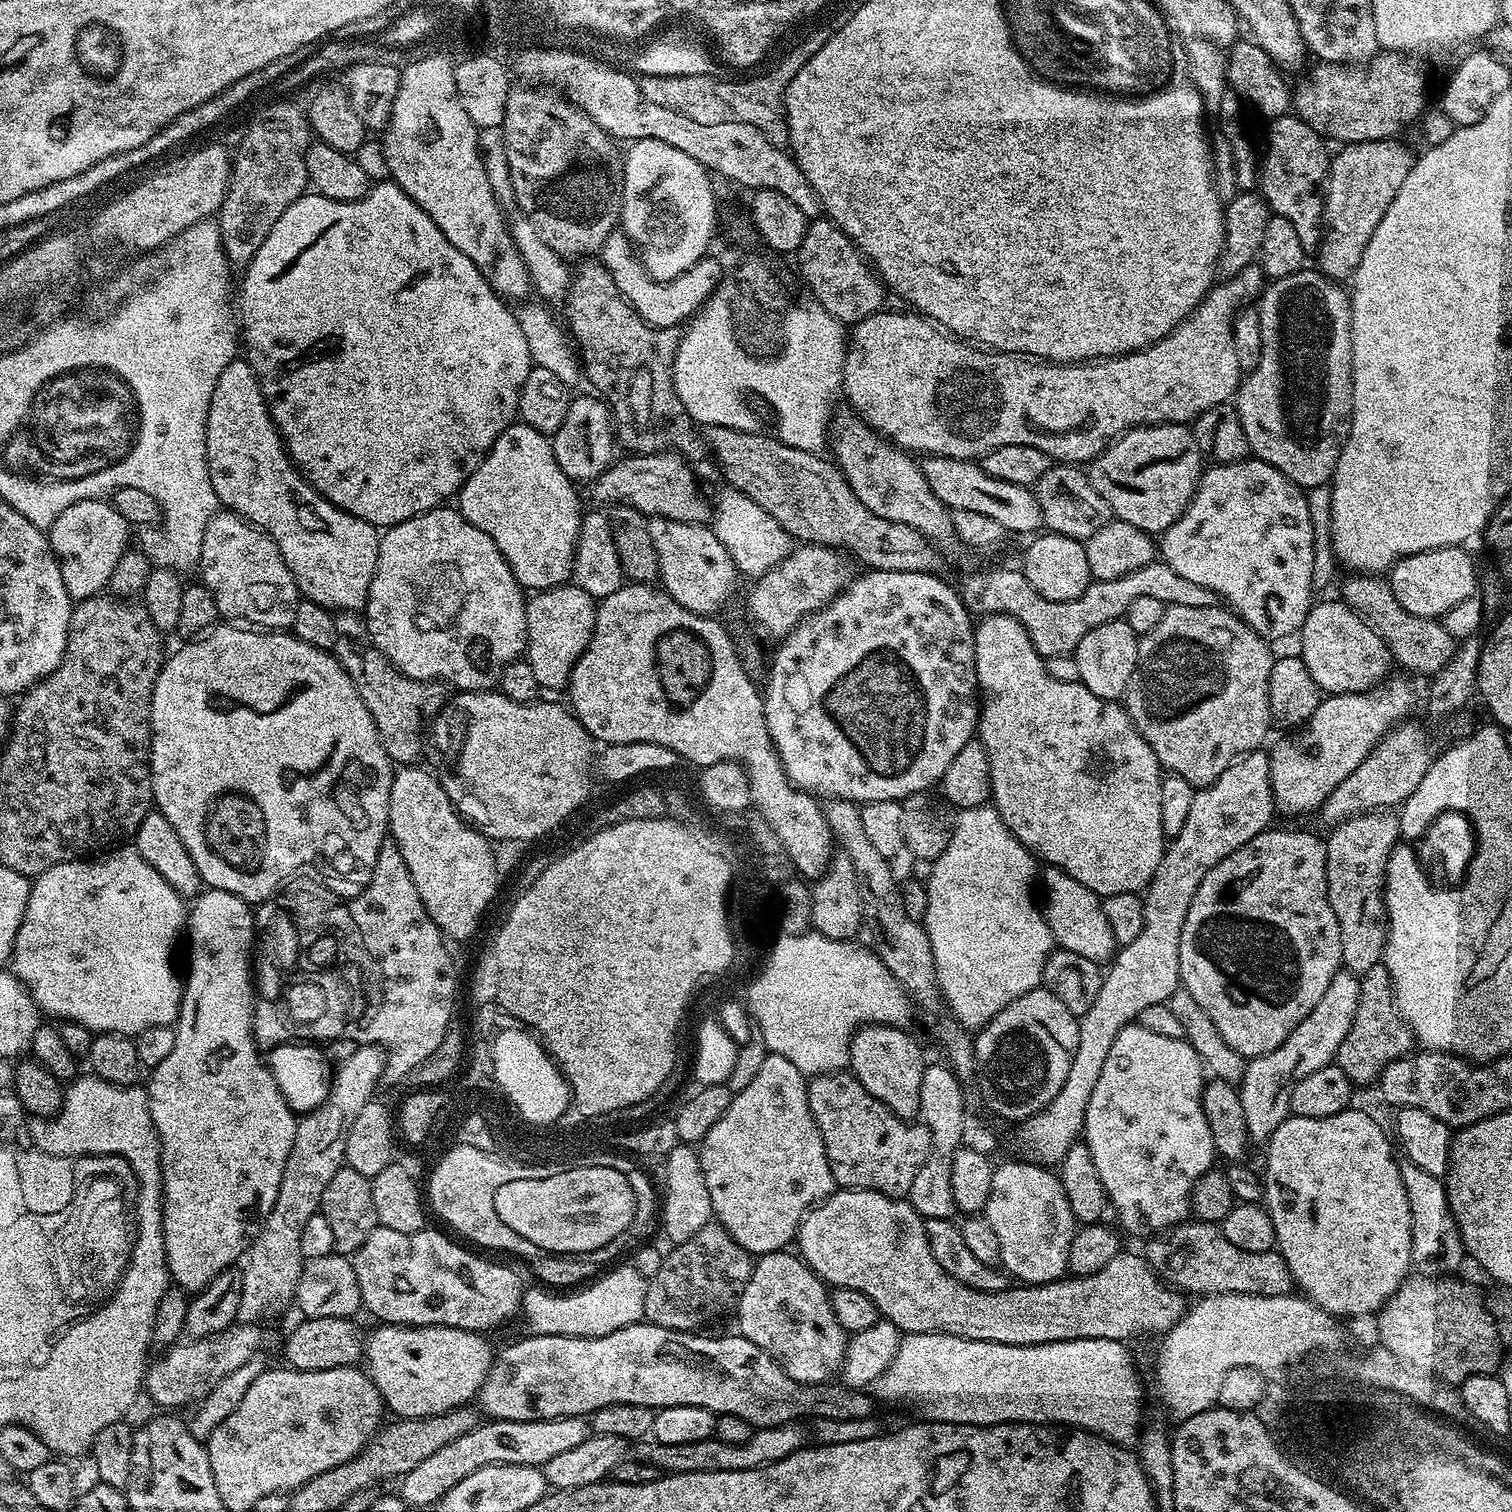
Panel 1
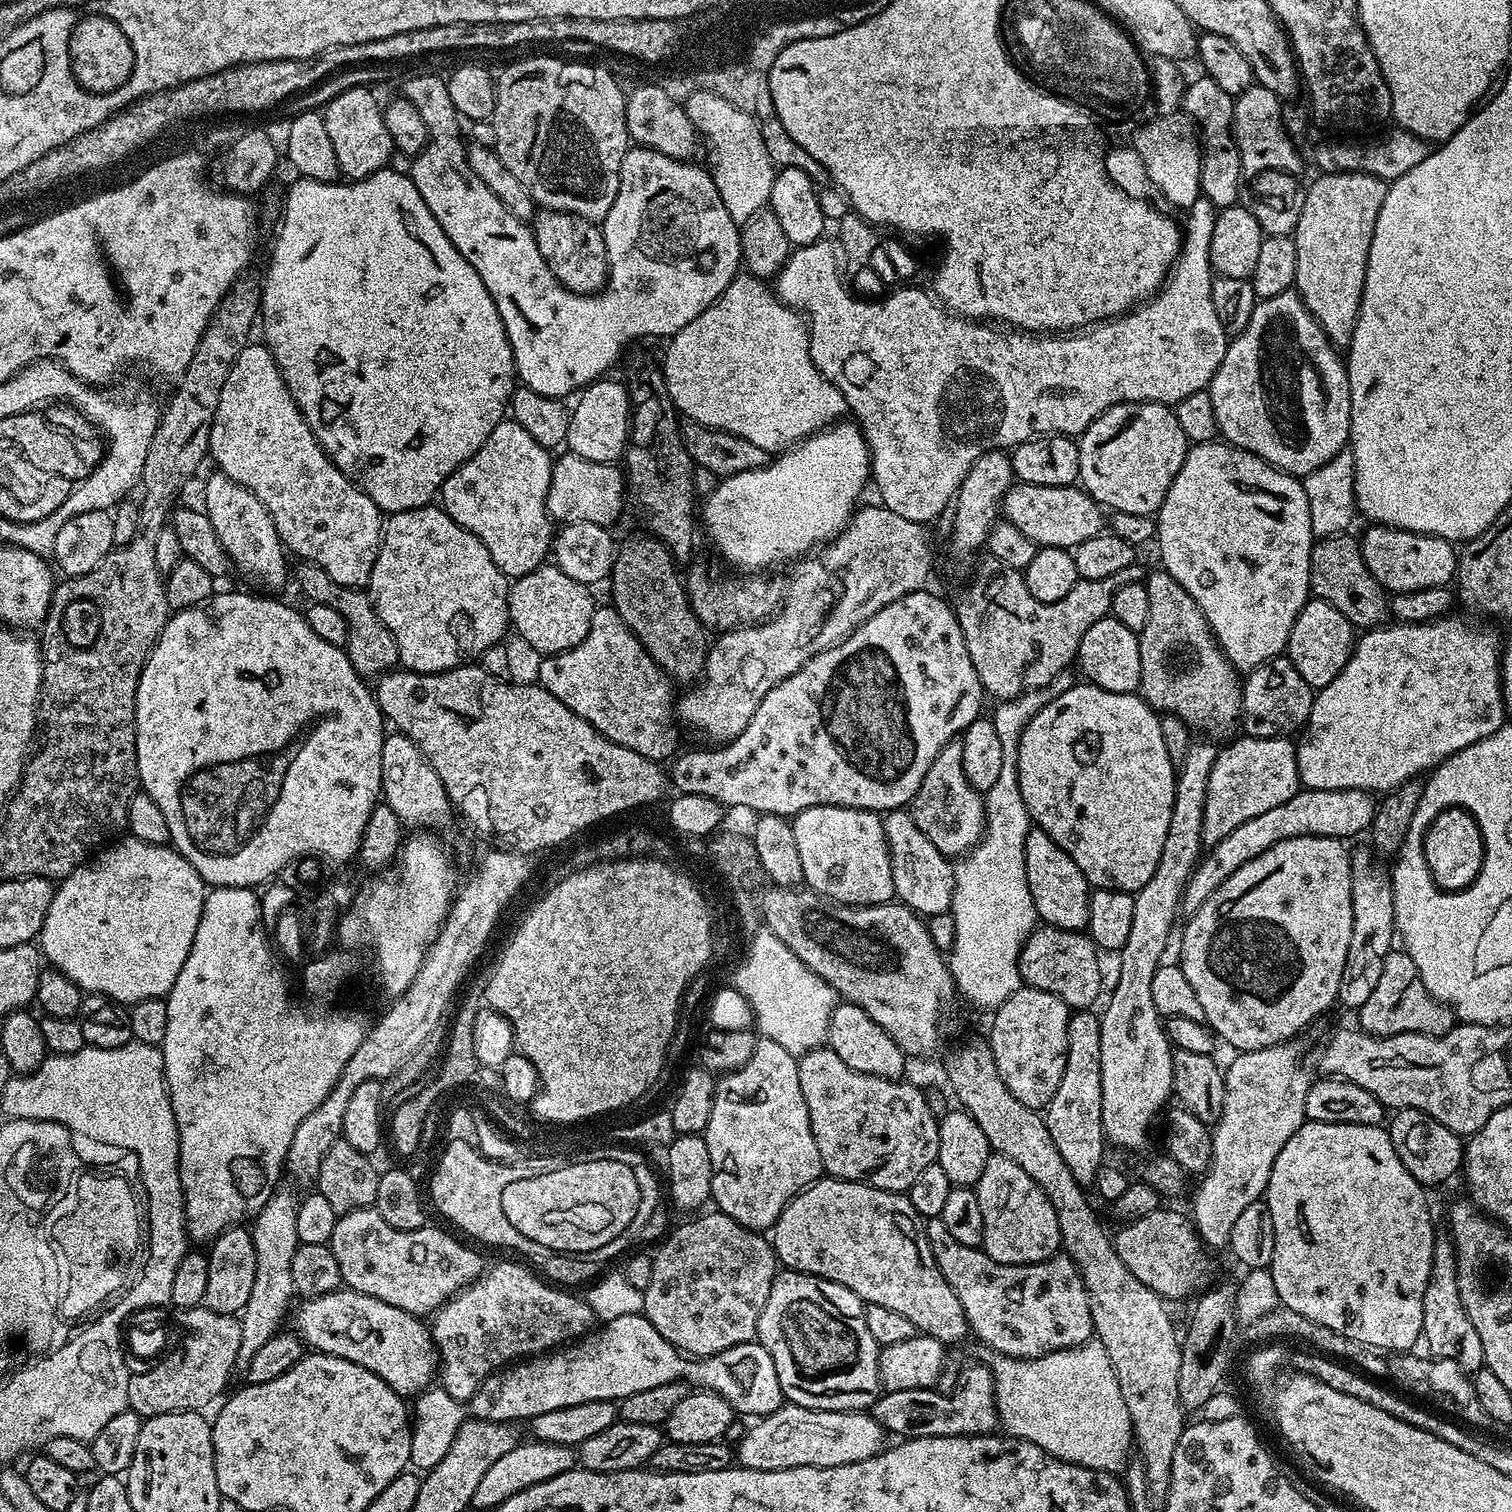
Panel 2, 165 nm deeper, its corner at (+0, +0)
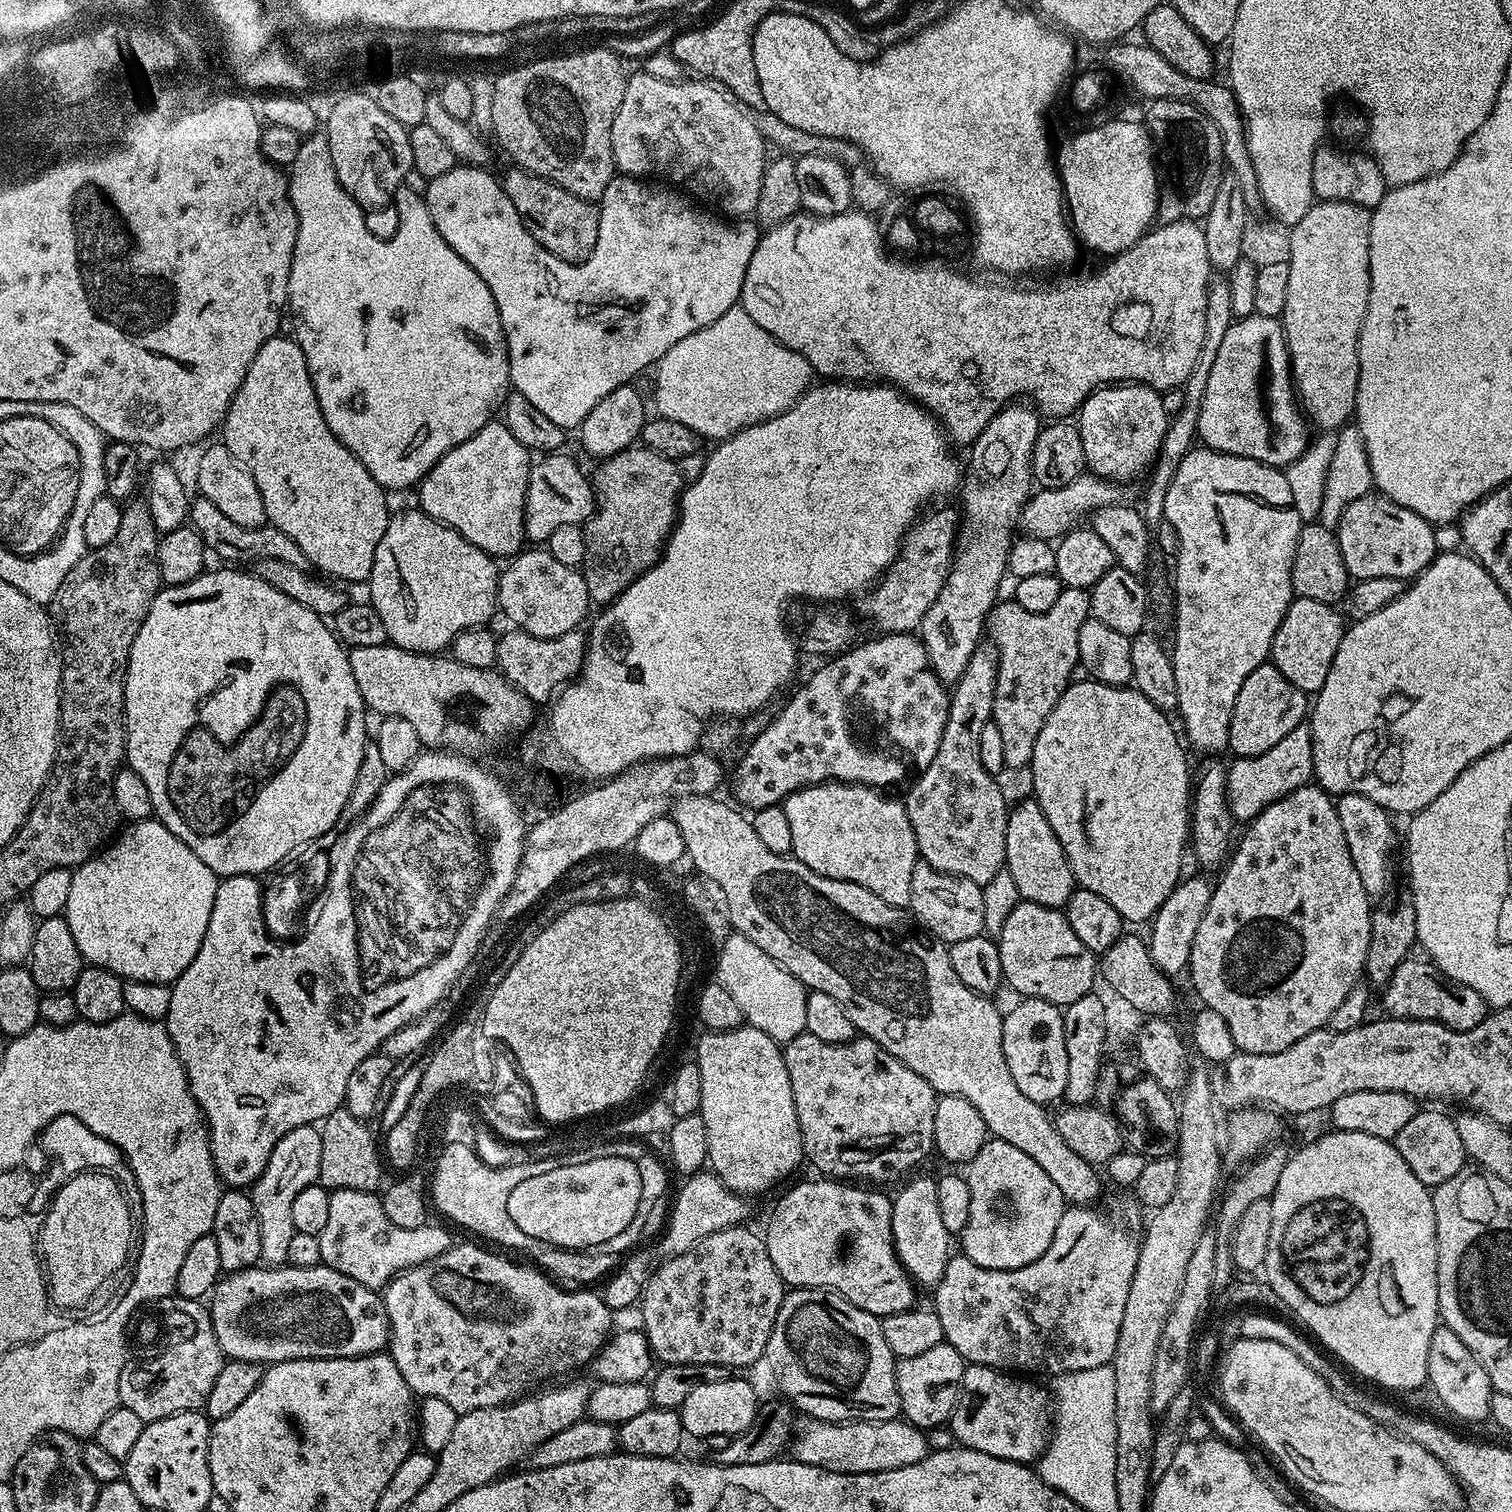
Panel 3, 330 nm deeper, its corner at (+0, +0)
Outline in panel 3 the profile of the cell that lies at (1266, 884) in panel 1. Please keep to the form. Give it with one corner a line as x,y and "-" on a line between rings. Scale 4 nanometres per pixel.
1305,786
1294,790
1286,798
1282,798
1278,802
1274,802
1270,806
1266,806
1266,810
1262,810
1262,814
1258,814
1254,819
1247,821
1244,837
1239,837
1238,843
1235,845
1234,851
1229,855
1226,863
1223,865
1224,873
1220,876
1220,881
1215,881
1212,889
1212,897
1206,906
1206,914
1202,914
1202,923
1198,926
1198,934
1194,934
1194,942
1190,950
1190,958
1188,959
1187,975
1192,975
1192,988
1200,995
1200,1004
1203,1007
1215,1010
1224,1021
1226,1026
1230,1026
1230,1034
1234,1034
1234,1042
1237,1049
1250,1054
1278,1054
1282,1050
1286,1050
1290,1046
1294,1046
1294,1042
1298,1042
1298,1038
1306,1038
1306,1034
1310,1034
1314,1030
1325,1027
1330,1018
1330,1014
1334,1014
1334,1010
1338,1010
1338,1006
1342,1004
1342,998
1346,998
1346,994
1350,994
1350,990
1365,975
1364,963
1366,962
1366,954
1370,950
1370,918
1374,911
1374,904
1370,897
1366,894
1366,890
1362,886
1362,878
1358,878
1358,870
1354,870
1354,862
1350,858
1350,850
1346,846
1346,834
1342,830
1342,822
1338,822
1338,814
1336,813
1336,805
1333,797
1325,792
1319,786

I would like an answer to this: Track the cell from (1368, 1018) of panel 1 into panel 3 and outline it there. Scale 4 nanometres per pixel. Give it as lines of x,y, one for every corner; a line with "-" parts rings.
1409,958
1394,970
1390,982
1382,989
1384,1008
1389,1017
1398,1020
1435,1020
1452,1028
1455,1032
1474,1030
1484,1021
1490,1009
1478,990
1470,990
1470,986
1455,985
1445,978
1440,969
1427,958
1415,960

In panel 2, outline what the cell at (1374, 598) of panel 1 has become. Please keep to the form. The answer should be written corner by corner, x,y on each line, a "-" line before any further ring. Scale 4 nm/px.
1352,534
1317,539
1310,558
1310,586
1313,597
1326,601
1342,613
1357,629
1379,628
1390,616
1390,596
1370,574
1360,553
1359,539

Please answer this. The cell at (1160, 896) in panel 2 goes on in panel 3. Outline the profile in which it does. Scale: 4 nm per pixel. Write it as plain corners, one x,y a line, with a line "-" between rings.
1203,446
1193,447
1182,458
1177,473
1174,474
1170,488
1166,492
1163,519
1178,530
1178,546
1174,563
1176,563
1176,584
1174,580
1174,604
1176,600
1176,641
1170,644
1170,655
1174,666
1174,682
1178,682
1178,694
1176,695
1176,708
1184,719
1183,735
1188,735
1187,743
1192,743
1191,751
1212,752
1208,754
1220,754
1228,746
1230,734
1230,718
1234,710
1234,698
1238,698
1238,690
1242,690
1242,682
1250,678
1250,674
1260,664
1269,659
1272,651
1272,642
1286,610
1292,605
1294,593
1292,590
1292,567
1294,566
1294,554
1298,550
1298,534
1302,527
1298,511
1292,505
1289,483
1285,473
1279,468
1273,468
1271,464
1263,464
1250,458
1242,458
1225,452
1215,452
1213,448

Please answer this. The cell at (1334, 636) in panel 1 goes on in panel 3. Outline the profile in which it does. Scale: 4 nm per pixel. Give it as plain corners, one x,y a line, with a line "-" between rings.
1310,598
1293,599
1292,605
1286,610
1286,614
1274,634
1270,653
1271,663
1276,665
1276,669
1291,684
1298,686
1298,690
1302,690
1305,694
1315,694
1320,691
1322,682
1326,682
1326,674
1330,674
1330,662
1334,662
1334,654
1338,654
1338,642
1342,642
1345,627
1346,624
1341,613
1333,605
1314,602

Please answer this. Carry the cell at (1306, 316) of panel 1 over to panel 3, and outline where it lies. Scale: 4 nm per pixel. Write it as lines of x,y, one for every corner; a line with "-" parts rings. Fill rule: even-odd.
1255,314
1234,319
1226,330
1207,379
1201,413
1198,414
1196,435
1199,443
1205,448
1213,448
1215,452
1250,458
1283,469
1308,449
1310,436
1300,432
1304,424
1306,420
1298,407
1292,382
1292,362
1288,358
1288,339
1284,337
1283,323
1275,316
-
1272,424
1284,432
1272,432

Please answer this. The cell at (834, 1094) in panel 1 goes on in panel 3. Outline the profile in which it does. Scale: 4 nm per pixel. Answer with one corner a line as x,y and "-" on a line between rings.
807,1030
798,1034
798,1038
789,1040
782,1048
784,1061
786,1062
786,1074
790,1074
790,1086
794,1094
794,1106
798,1114
798,1126
802,1130
802,1142
804,1143
804,1155
807,1163
813,1164
817,1168
817,1173
828,1178
843,1178
848,1182
872,1182
868,1180
896,1180
903,1172
908,1172
911,1168
916,1168
929,1155
934,1152
932,1139
934,1138
934,1110
938,1094
910,1066
903,1064
894,1054
890,1054
878,1042
867,1038
853,1038
846,1044
831,1044
822,1042
822,1038
814,1038

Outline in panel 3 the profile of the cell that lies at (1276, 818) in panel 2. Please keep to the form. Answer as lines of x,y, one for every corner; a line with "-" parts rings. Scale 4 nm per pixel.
1185,875
1150,921
1152,933
1146,936
1148,953
1152,961
1170,978
1176,978
1179,972
1183,973
1188,967
1194,934
1198,934
1198,926
1202,923
1202,914
1206,914
1213,887
1211,879
1208,881
1204,876

